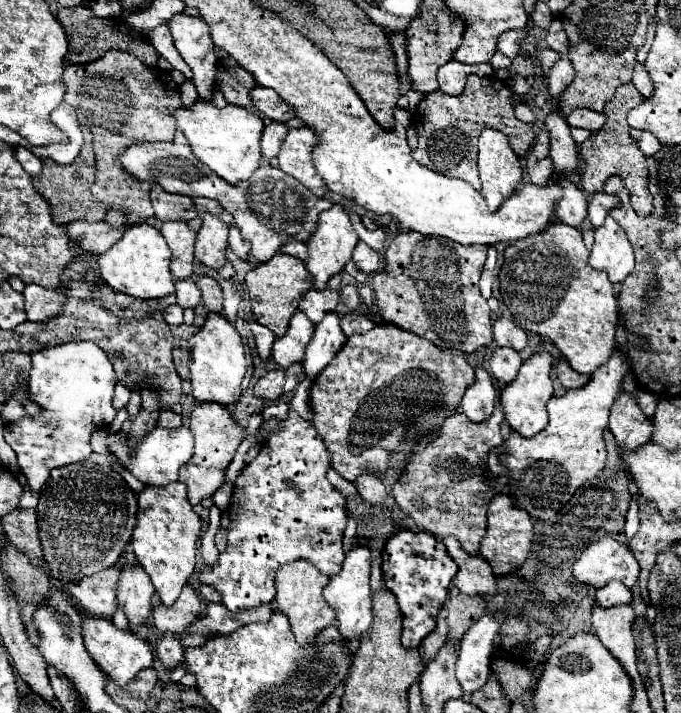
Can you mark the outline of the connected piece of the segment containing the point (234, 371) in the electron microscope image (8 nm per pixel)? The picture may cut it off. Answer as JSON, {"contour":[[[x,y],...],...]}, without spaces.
{"contour":[[[210,313],[204,327],[190,337],[190,383],[192,395],[198,403],[220,403],[230,407],[238,403],[242,393],[242,379],[246,373],[246,357],[238,331],[222,315]]]}

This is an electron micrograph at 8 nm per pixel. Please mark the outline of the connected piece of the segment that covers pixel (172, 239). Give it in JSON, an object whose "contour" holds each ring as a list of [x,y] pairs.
{"contour":[[[170,221],[170,223],[160,225],[160,233],[172,251],[170,271],[174,275],[174,279],[176,281],[188,279],[192,275],[192,267],[194,267],[196,231],[192,231],[186,223]]]}

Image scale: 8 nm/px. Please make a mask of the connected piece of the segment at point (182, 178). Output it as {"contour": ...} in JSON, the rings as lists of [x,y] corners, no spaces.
{"contour":[[[176,130],[172,142],[138,143],[128,147],[120,155],[120,161],[124,169],[140,181],[152,179],[170,193],[188,195],[192,199],[210,197],[218,201],[234,217],[234,223],[242,231],[242,239],[250,241],[252,249],[248,253],[248,261],[252,265],[270,261],[288,241],[306,243],[318,227],[320,213],[334,205],[330,199],[316,197],[312,191],[302,187],[302,183],[298,183],[292,175],[270,165],[260,165],[250,179],[230,185],[192,155],[192,149],[180,130]]]}

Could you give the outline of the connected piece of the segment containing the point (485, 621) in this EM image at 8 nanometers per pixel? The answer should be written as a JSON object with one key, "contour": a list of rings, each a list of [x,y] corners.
{"contour":[[[484,615],[472,623],[460,641],[456,679],[464,691],[464,697],[470,697],[474,691],[480,691],[480,687],[486,685],[486,679],[490,675],[492,641],[498,629],[500,621],[492,615]]]}

